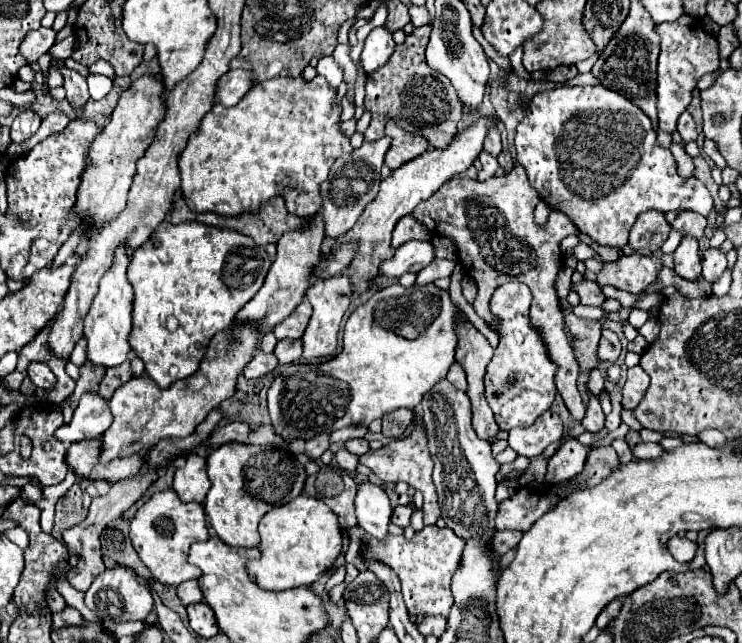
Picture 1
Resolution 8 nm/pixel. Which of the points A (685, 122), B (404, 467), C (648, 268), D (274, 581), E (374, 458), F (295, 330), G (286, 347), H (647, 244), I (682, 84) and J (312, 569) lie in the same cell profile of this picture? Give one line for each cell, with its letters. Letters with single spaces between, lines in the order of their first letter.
A
B E
C
D J
F
G
H
I

